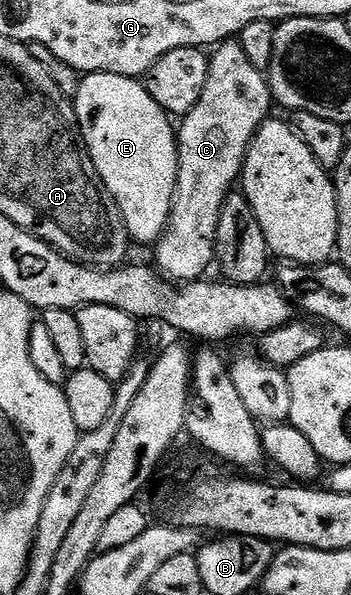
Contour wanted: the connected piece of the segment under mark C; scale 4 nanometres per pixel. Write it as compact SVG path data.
M229 39L217 46L208 58L208 78L206 87L202 87L202 99L194 103L194 107L179 122L176 134L176 150L178 151L178 175L174 187L174 199L170 207L170 215L162 235L154 243L156 249L155 268L160 277L168 283L187 283L201 280L208 268L213 268L216 260L216 232L218 231L218 215L222 203L233 192L232 185L241 180L244 172L244 160L248 145L257 129L269 120L268 108L273 108L272 93L268 89L268 78L261 70L246 59L239 42Z

